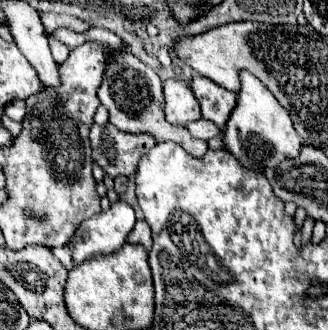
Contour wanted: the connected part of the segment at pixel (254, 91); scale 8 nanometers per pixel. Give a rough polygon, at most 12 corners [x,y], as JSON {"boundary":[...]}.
{"boundary":[[250,72],[224,130],[244,168],[276,168],[302,142]]}

